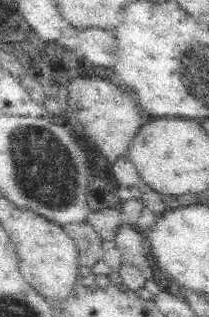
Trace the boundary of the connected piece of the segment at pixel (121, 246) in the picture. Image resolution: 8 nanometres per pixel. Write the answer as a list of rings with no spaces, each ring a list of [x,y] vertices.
[[[122,224],[112,241],[123,254],[123,263],[135,265],[147,280],[153,279],[154,269],[148,259],[149,242],[135,224]]]

